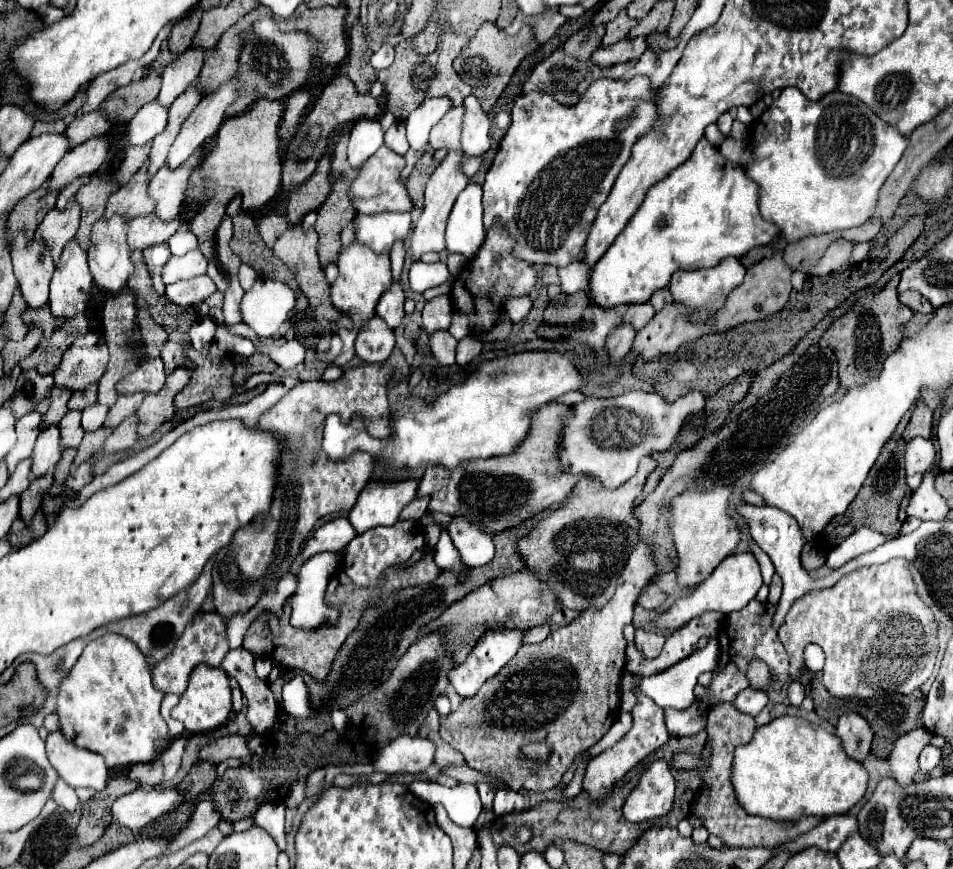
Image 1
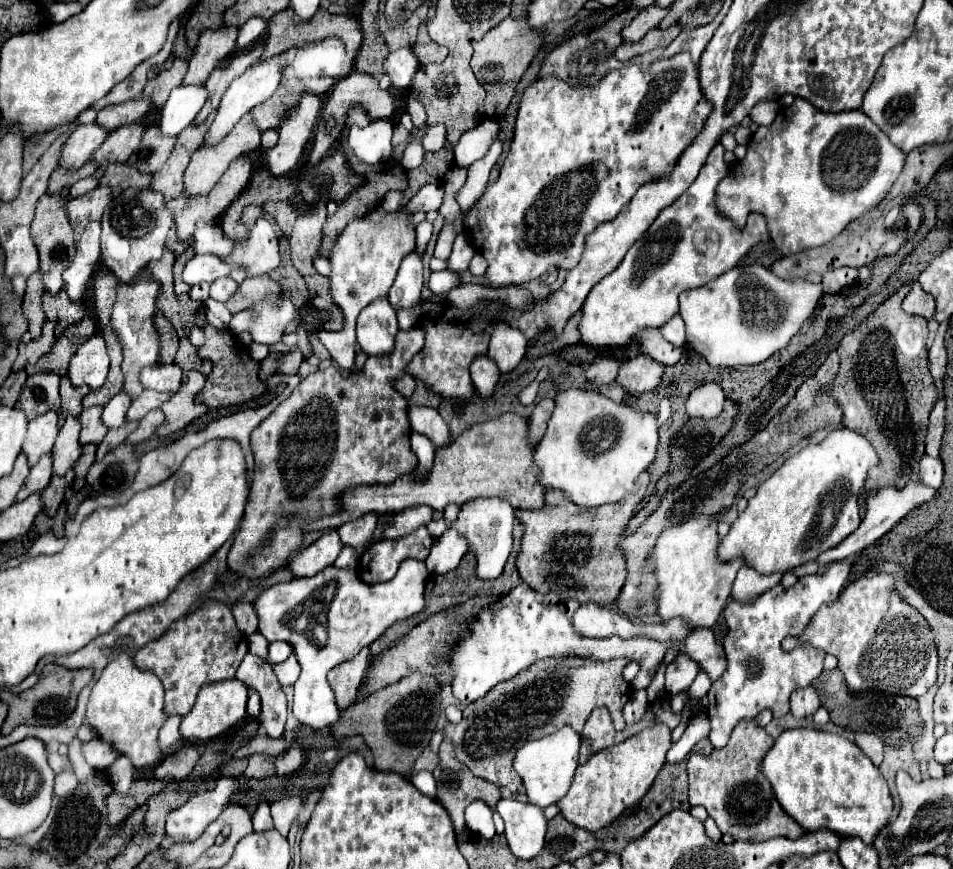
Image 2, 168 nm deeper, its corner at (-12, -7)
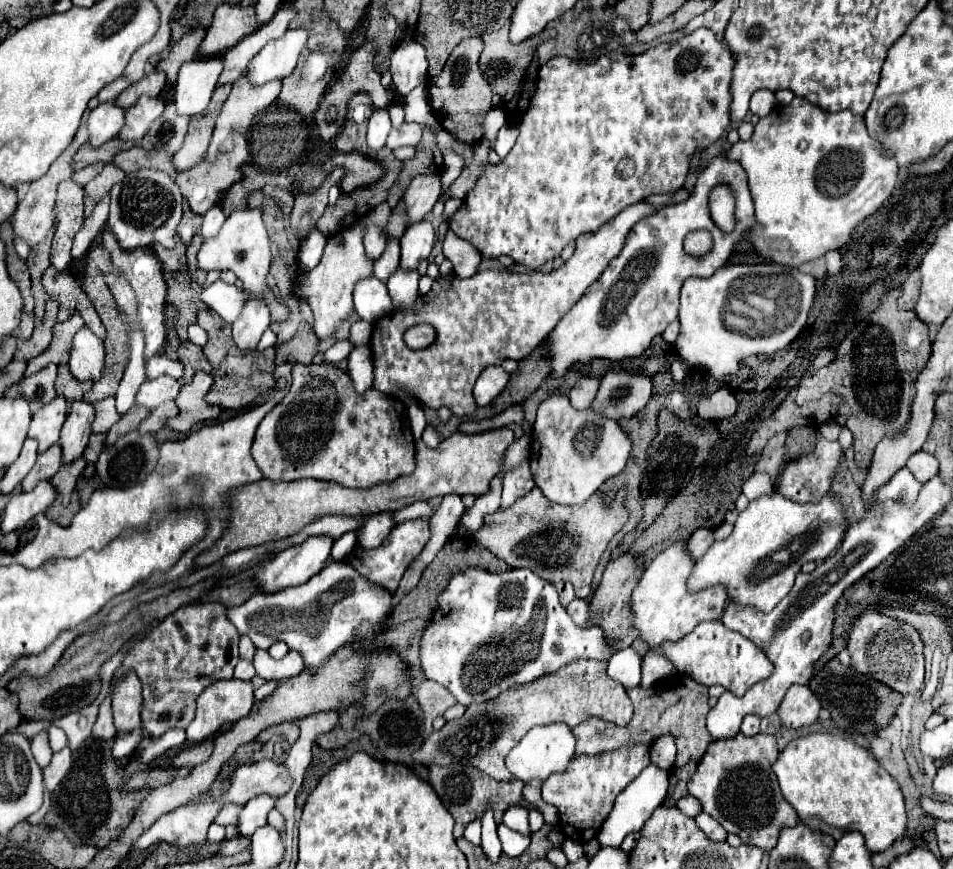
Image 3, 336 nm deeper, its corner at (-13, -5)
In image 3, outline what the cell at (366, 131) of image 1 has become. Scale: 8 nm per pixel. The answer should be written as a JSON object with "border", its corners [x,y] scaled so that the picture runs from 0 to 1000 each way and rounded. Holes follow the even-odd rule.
{"border":[[[391,127],[387,136],[387,150],[385,150],[385,166],[389,173],[398,173],[404,168],[406,154],[410,150],[410,138],[406,127]]]}

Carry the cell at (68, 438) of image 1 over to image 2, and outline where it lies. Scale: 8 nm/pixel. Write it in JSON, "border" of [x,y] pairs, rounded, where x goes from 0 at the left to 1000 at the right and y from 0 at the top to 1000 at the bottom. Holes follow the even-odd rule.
{"border":[[[105,467],[90,470],[84,476],[84,481],[82,481],[84,488],[86,488],[84,511],[105,511],[107,509],[107,504],[111,502],[111,490],[107,488],[105,476],[107,476],[107,470]]]}

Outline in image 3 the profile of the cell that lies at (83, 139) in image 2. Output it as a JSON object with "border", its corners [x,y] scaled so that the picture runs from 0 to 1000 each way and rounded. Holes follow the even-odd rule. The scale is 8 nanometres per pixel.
{"border":[[[108,117],[93,131],[93,166],[106,168],[121,159],[131,140],[131,127],[121,117]]]}

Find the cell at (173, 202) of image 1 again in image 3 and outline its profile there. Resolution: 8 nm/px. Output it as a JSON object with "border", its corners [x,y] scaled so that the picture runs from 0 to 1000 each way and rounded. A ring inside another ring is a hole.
{"border":[[[257,81],[255,87],[244,97],[244,104],[242,104],[240,113],[238,113],[236,120],[234,120],[234,127],[232,127],[232,131],[230,131],[230,136],[228,136],[228,145],[226,145],[226,152],[224,152],[219,173],[217,173],[217,182],[224,186],[224,184],[228,182],[228,177],[242,173],[242,170],[244,170],[244,154],[247,154],[247,150],[249,150],[251,154],[259,157],[261,150],[263,150],[265,138],[274,131],[274,127],[278,127],[282,120],[289,117],[293,104],[295,104],[295,92],[280,94],[278,99],[265,99],[265,97],[261,94],[261,81]]]}

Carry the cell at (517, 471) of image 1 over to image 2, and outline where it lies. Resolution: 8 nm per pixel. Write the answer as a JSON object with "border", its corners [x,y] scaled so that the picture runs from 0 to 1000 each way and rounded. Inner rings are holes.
{"border":[[[527,476],[518,483],[512,483],[512,486],[506,486],[506,488],[499,488],[495,493],[487,495],[474,511],[470,511],[466,516],[460,516],[458,527],[455,527],[453,545],[445,555],[437,557],[437,552],[432,552],[430,548],[420,548],[409,559],[371,562],[369,566],[359,571],[359,589],[355,594],[338,596],[334,601],[327,601],[323,605],[323,610],[355,608],[359,601],[376,596],[376,594],[380,594],[384,589],[390,589],[390,587],[397,589],[397,591],[405,591],[405,589],[420,589],[424,585],[434,585],[434,582],[447,580],[458,589],[466,589],[466,585],[470,580],[487,580],[487,578],[497,575],[497,573],[518,573],[518,571],[531,575],[539,587],[567,587],[567,585],[571,585],[571,571],[573,571],[575,562],[571,562],[565,555],[567,539],[562,539],[562,532],[560,532],[560,520],[562,520],[560,513],[562,511],[556,509],[556,486],[554,486],[554,481],[544,479],[544,476]]]}

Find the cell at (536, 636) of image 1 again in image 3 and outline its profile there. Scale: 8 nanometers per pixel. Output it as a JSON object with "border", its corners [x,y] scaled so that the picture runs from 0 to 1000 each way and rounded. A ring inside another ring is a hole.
{"border":[[[603,688],[603,690],[599,693],[599,697],[595,697],[595,704],[601,709],[601,713],[603,713],[605,718],[614,718],[614,716],[618,716],[618,713],[620,713],[618,695],[616,695],[614,690]]]}

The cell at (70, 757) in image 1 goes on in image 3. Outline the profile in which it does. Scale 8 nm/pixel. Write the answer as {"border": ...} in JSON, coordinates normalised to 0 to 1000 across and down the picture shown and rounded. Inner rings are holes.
{"border":[[[43,842],[43,845],[39,845],[39,847],[35,849],[35,854],[33,854],[33,865],[35,865],[35,870],[37,870],[37,875],[39,875],[39,879],[41,879],[43,884],[51,879],[56,865],[54,865],[54,858],[51,858],[51,854],[49,854],[49,845],[47,845],[47,842]]]}

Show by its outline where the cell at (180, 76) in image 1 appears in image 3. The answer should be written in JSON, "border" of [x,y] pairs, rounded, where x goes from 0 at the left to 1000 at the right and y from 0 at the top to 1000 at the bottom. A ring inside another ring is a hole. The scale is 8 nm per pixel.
{"border":[[[232,5],[226,12],[224,25],[217,32],[217,39],[209,53],[209,62],[224,64],[232,62],[238,55],[244,55],[253,44],[270,35],[268,7],[253,5]]]}

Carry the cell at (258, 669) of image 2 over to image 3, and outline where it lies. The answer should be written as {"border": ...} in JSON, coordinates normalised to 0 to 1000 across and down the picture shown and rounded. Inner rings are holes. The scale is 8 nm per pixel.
{"border":[[[251,759],[249,766],[247,766],[247,776],[244,780],[251,780],[251,783],[263,783],[268,778],[268,769],[263,762],[259,759]]]}

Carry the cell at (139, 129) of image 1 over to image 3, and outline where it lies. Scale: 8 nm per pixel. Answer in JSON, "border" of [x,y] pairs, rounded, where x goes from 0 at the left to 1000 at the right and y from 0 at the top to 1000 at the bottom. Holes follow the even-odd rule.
{"border":[[[226,62],[224,67],[203,67],[194,71],[188,81],[184,97],[184,120],[186,129],[194,133],[211,131],[228,99],[230,85],[234,81],[234,64]]]}

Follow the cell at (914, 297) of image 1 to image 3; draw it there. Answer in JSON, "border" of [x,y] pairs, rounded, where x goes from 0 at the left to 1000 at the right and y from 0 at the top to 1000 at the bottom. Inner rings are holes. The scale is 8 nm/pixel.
{"border":[[[956,311],[952,322],[945,329],[945,334],[948,334],[948,338],[943,341],[945,357],[958,357],[958,352],[964,343],[964,329],[966,329],[966,315],[964,315],[964,311]]]}

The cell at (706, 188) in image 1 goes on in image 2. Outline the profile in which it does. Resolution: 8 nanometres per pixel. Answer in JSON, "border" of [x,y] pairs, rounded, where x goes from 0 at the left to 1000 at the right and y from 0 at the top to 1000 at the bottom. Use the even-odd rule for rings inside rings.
{"border":[[[751,166],[741,184],[741,189],[737,191],[732,205],[728,207],[728,212],[701,239],[697,239],[690,251],[686,253],[686,258],[680,262],[680,267],[665,278],[665,283],[659,288],[659,292],[655,295],[655,299],[651,301],[651,306],[634,318],[617,338],[615,348],[613,348],[613,361],[609,368],[609,384],[611,384],[611,394],[619,396],[623,400],[636,400],[636,398],[657,398],[663,394],[663,389],[667,389],[669,380],[676,375],[695,375],[699,368],[703,368],[709,359],[711,359],[711,341],[714,336],[722,334],[722,331],[732,331],[743,327],[745,322],[749,322],[751,318],[758,318],[760,313],[764,313],[766,308],[770,308],[779,295],[783,295],[795,278],[806,278],[808,276],[808,267],[806,267],[806,258],[802,253],[800,246],[789,244],[785,249],[785,255],[781,262],[772,262],[768,258],[768,253],[764,253],[762,249],[758,249],[751,239],[751,214],[756,212],[756,207],[764,200],[764,191],[760,189],[760,170],[756,166]]]}

